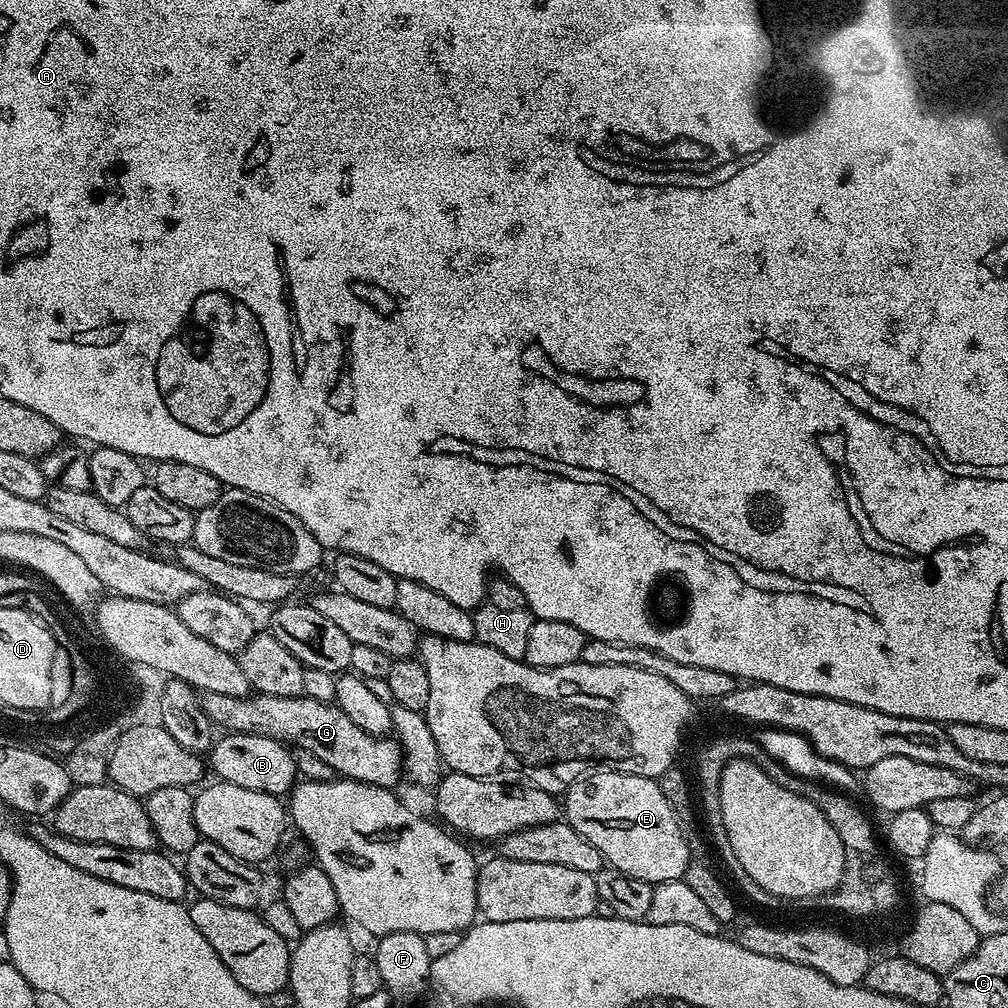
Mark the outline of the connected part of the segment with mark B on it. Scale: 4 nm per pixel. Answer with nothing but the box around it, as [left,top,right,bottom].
[210,732,298,797]

